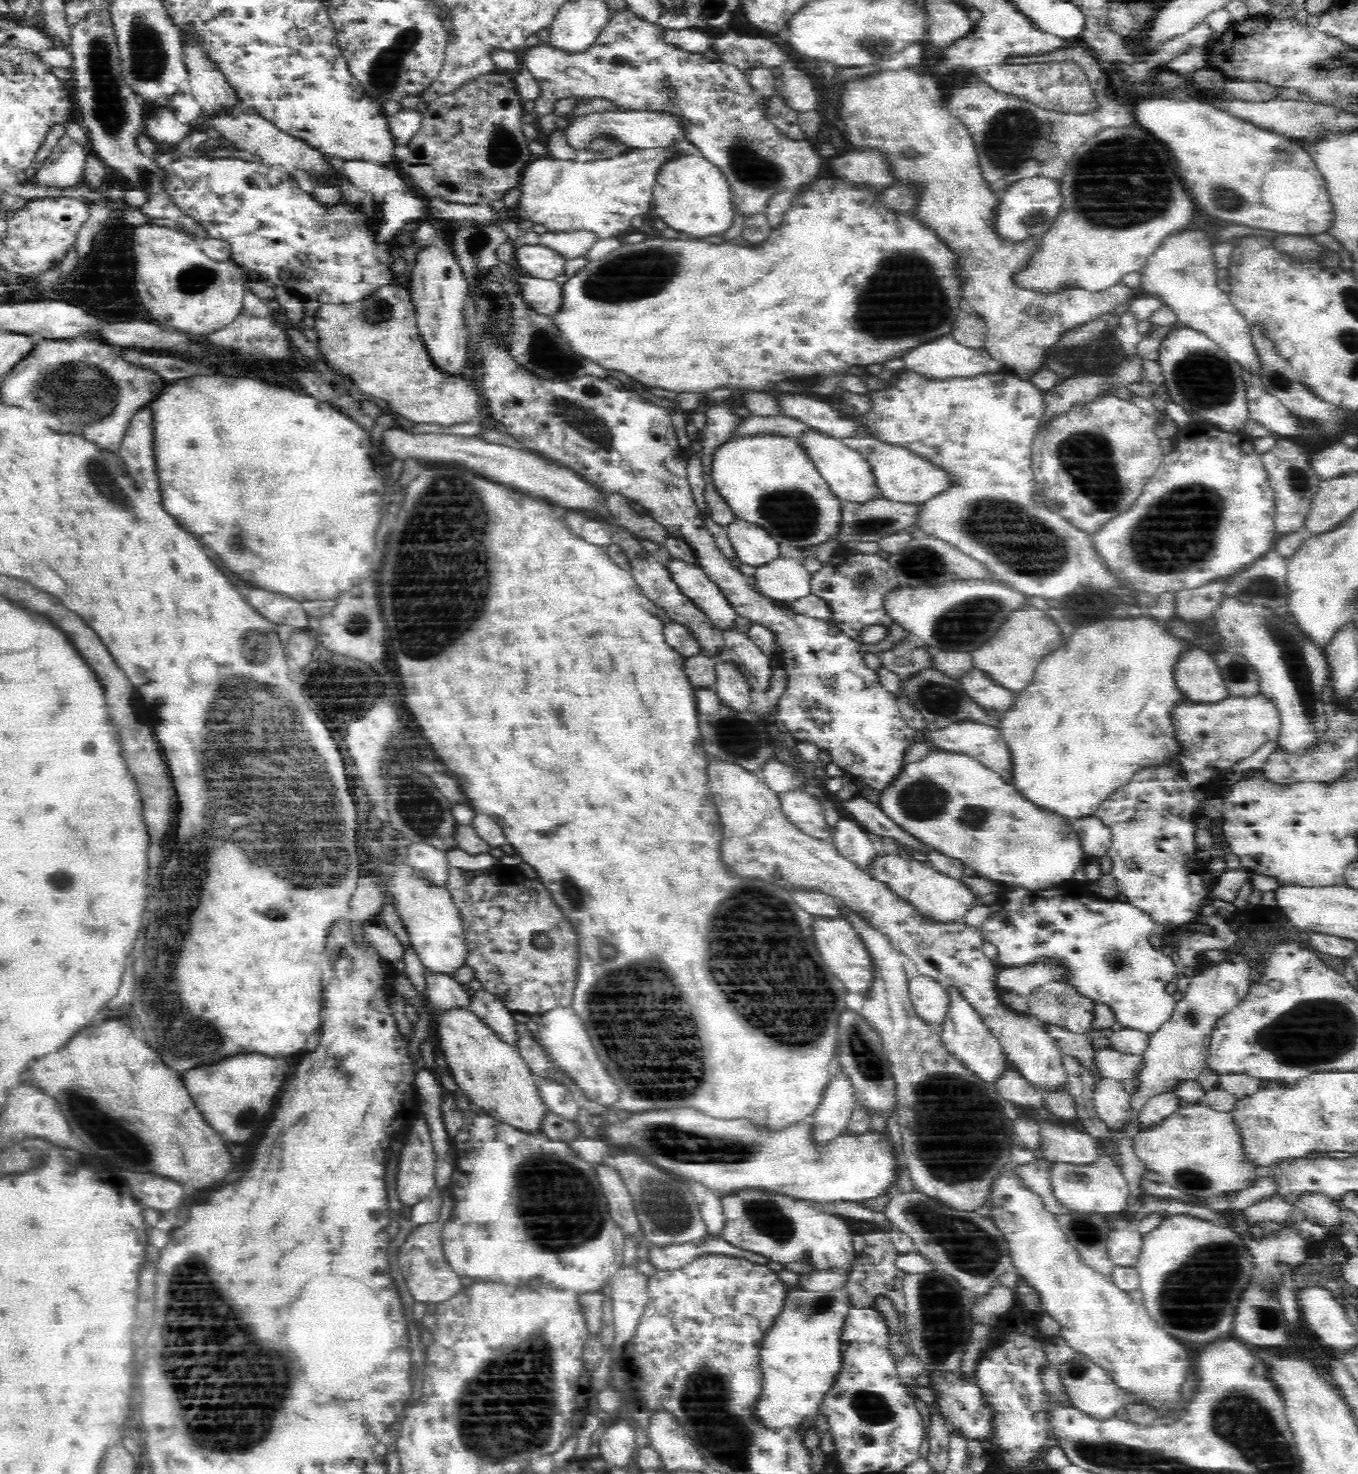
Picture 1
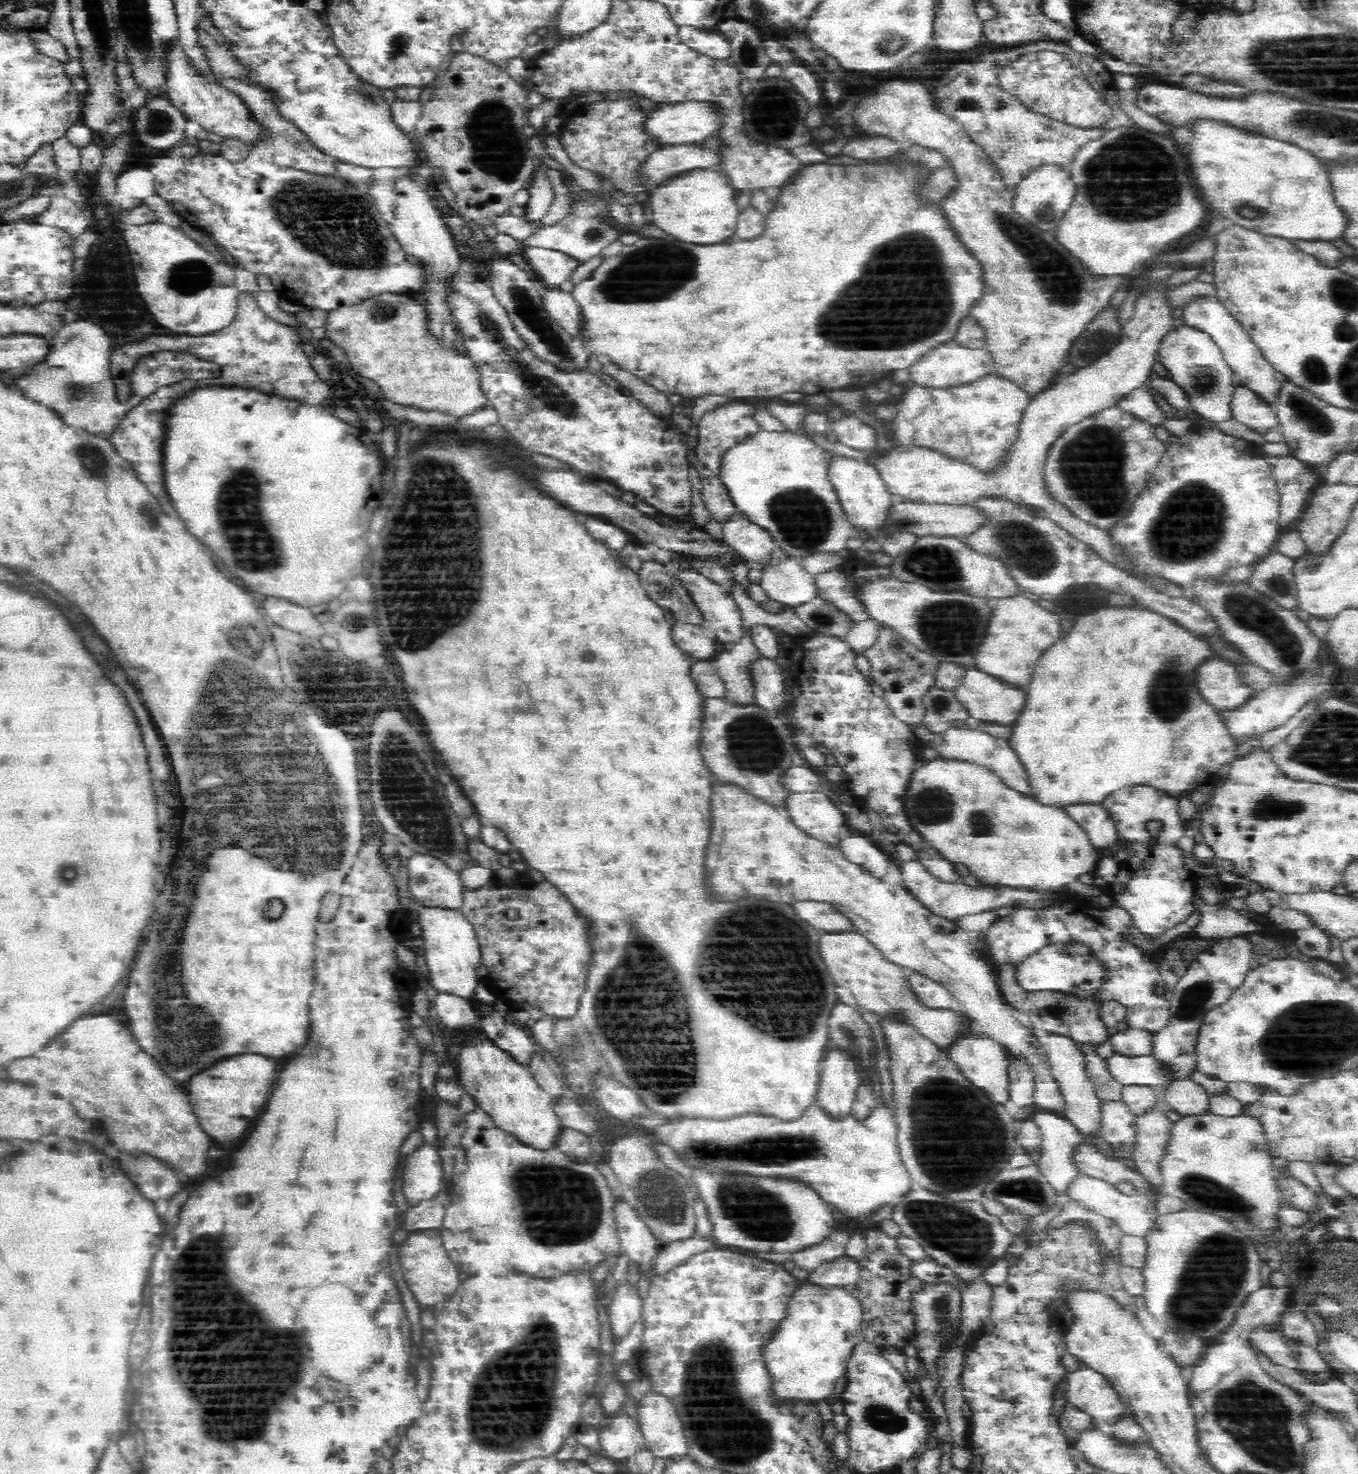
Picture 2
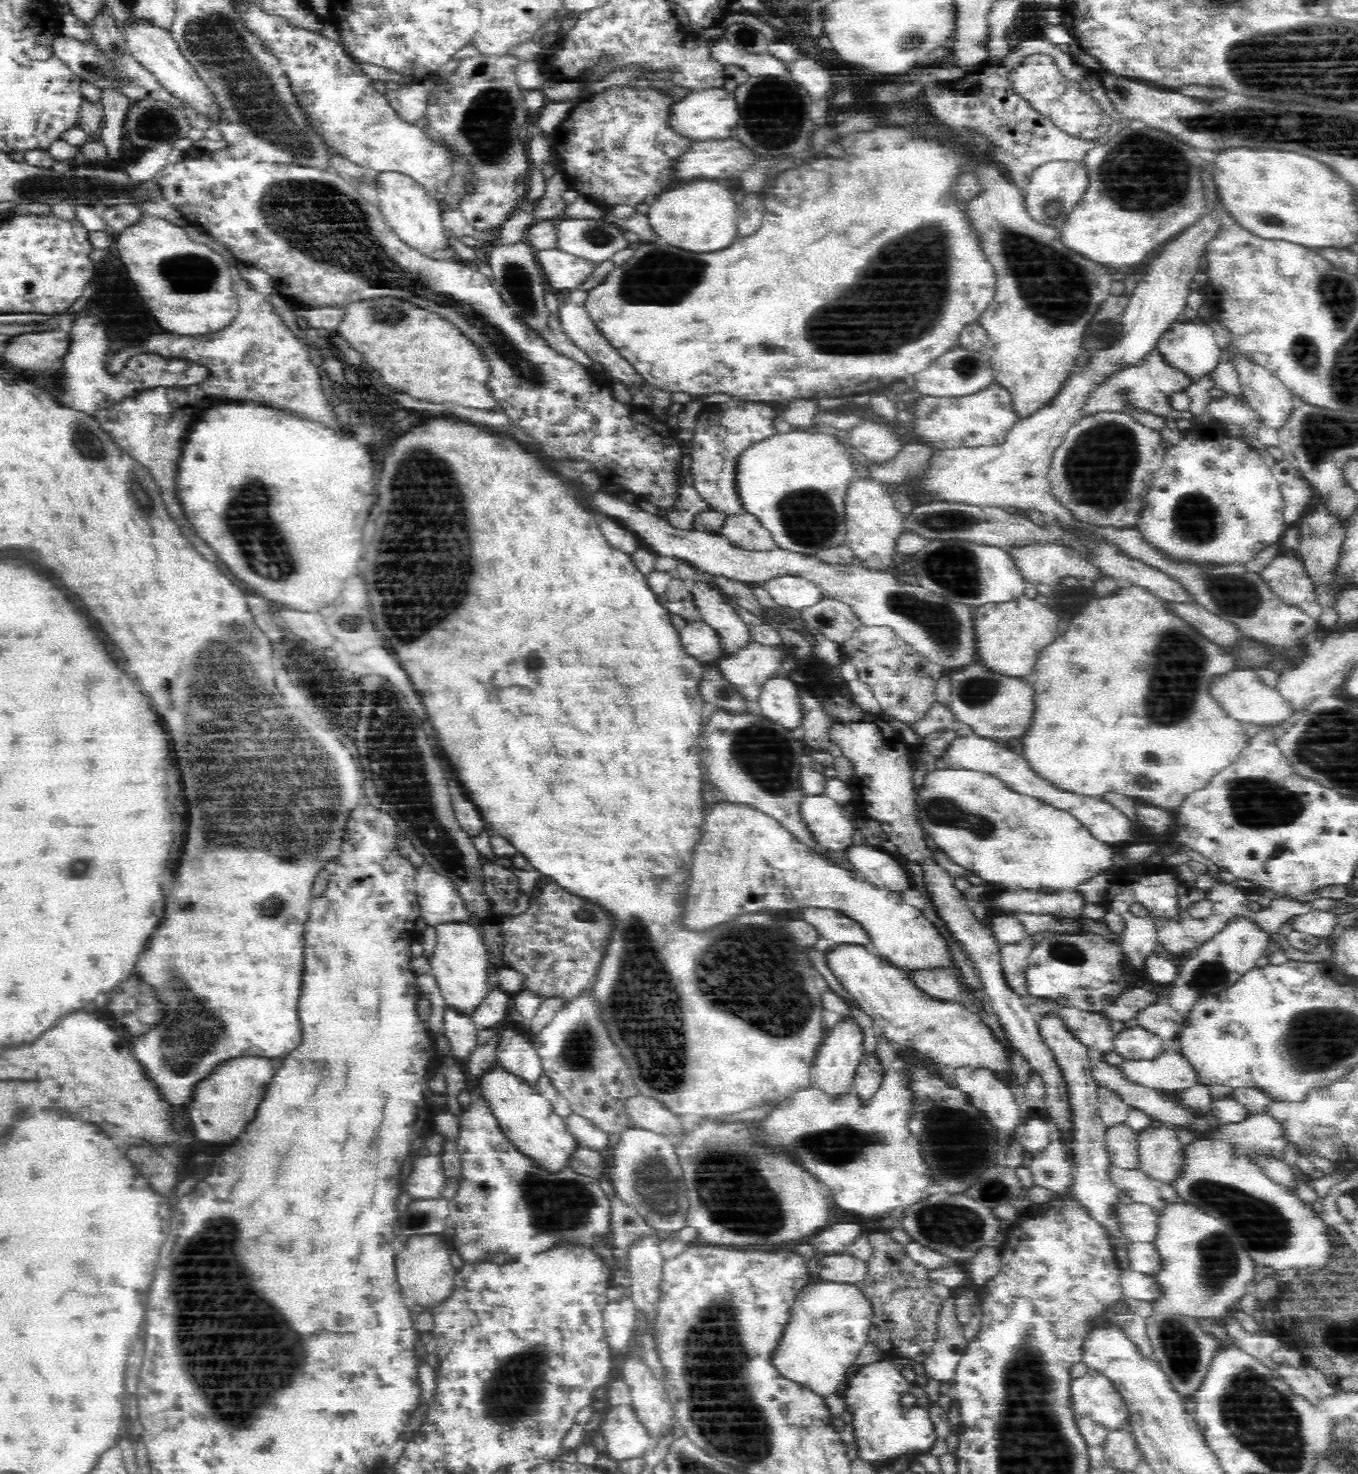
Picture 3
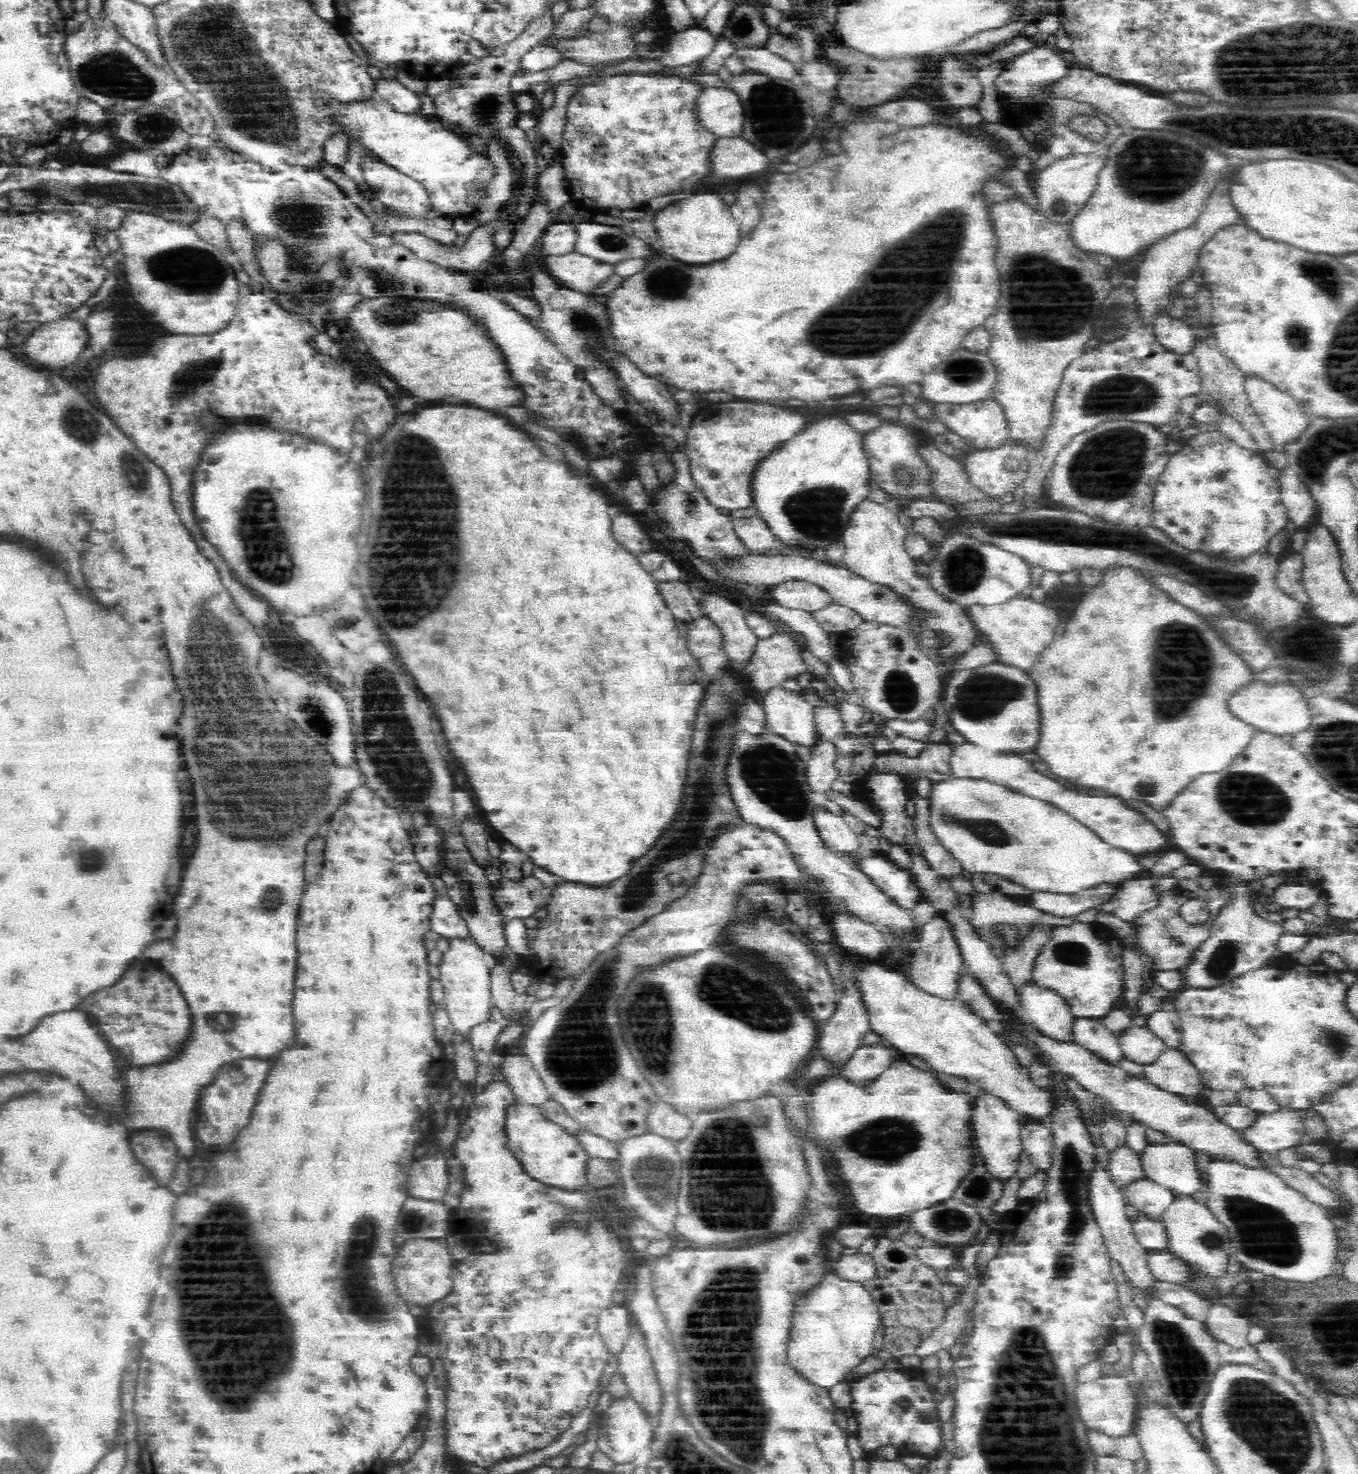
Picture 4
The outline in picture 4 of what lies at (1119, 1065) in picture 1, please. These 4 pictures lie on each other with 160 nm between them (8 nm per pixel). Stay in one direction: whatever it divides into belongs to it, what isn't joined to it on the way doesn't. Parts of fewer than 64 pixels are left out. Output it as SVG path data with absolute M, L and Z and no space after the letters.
M1167 1048L1156 1062L1145 1065L1144 1077L1161 1090L1182 1098L1202 1095L1206 1088L1200 1070L1176 1048Z

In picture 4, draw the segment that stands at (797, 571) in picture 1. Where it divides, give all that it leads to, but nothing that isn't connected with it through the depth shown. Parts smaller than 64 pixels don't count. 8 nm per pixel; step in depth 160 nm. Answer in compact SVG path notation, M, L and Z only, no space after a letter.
M791 580L774 587L774 601L784 609L802 610L812 614L835 604L834 596L814 582Z

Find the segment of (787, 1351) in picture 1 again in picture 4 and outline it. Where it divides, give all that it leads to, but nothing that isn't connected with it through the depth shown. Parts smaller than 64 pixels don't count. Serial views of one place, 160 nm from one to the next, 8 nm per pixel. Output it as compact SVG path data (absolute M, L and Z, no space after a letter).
M828 1273L819 1285L811 1288L804 1298L799 1298L792 1314L792 1334L788 1343L788 1357L791 1367L802 1372L808 1380L822 1388L832 1388L846 1378L862 1360L875 1355L874 1334L882 1323L882 1312L877 1307L875 1298L865 1283L852 1282L842 1278L838 1273Z

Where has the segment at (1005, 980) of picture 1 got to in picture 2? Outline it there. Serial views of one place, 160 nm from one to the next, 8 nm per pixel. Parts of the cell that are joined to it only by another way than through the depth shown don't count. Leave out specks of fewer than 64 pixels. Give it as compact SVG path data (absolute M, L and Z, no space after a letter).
M1077 940L1047 944L1022 960L1018 966L1018 982L1029 993L1054 991L1086 1001L1098 1003L1105 984L1109 981L1108 966L1094 951Z

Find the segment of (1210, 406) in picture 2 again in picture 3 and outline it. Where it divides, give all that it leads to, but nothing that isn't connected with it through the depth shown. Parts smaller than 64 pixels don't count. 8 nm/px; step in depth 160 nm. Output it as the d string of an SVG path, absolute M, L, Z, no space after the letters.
M1200 318L1184 322L1176 321L1168 326L1168 330L1165 330L1158 339L1157 348L1162 351L1168 363L1186 370L1193 378L1198 378L1198 381L1206 372L1210 372L1219 360L1220 346L1215 327L1212 323L1200 320Z

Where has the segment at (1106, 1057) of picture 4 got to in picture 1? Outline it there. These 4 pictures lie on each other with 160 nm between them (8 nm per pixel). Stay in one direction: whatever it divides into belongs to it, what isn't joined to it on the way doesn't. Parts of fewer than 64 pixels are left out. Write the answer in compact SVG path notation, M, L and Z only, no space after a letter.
M1048 983L1036 987L1027 996L1027 1006L1024 1014L1032 1017L1038 1024L1066 1029L1074 1034L1090 1034L1096 1030L1095 1005L1092 999L1080 994L1070 983Z

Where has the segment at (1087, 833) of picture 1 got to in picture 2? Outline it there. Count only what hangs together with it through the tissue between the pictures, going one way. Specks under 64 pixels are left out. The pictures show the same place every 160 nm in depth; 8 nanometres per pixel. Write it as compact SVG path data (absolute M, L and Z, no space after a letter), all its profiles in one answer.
M1074 802L1060 804L1060 809L1066 811L1089 834L1092 844L1098 849L1107 848L1120 840L1116 819L1101 802Z

